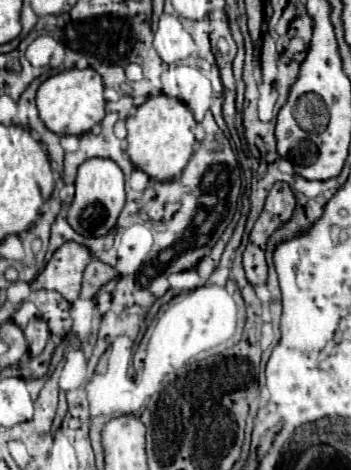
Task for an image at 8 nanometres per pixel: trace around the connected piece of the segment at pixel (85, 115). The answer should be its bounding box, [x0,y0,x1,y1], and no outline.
[36,68,104,134]

